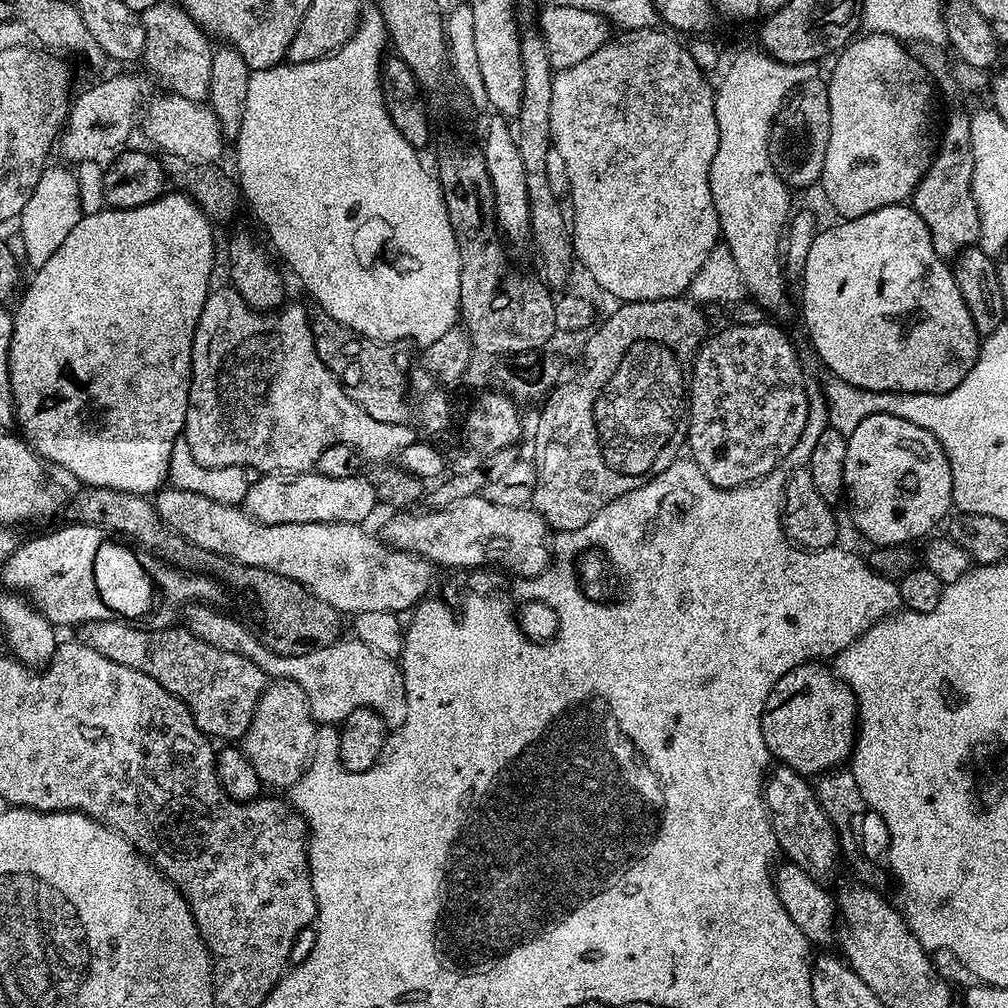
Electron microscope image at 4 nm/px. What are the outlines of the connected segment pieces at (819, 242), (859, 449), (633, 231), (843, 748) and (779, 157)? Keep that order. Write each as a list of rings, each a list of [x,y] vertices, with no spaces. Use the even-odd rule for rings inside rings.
[[[907,203],[882,206],[882,210],[874,210],[870,214],[862,214],[862,218],[853,220],[841,219],[833,228],[817,231],[814,246],[810,246],[810,254],[806,254],[806,270],[802,287],[804,287],[804,328],[808,331],[808,340],[816,351],[816,356],[829,369],[831,375],[840,380],[850,382],[859,388],[875,392],[949,392],[970,374],[980,356],[982,337],[976,333],[974,322],[970,318],[970,310],[966,310],[966,302],[962,302],[962,294],[956,285],[953,269],[948,268],[945,261],[934,250],[934,242],[930,238],[930,230],[926,222]]]
[[[870,414],[854,426],[847,438],[844,467],[846,504],[848,500],[852,507],[852,520],[857,530],[869,540],[869,545],[911,545],[912,540],[919,536],[927,537],[927,532],[949,515],[948,508],[953,507],[950,462],[944,448],[929,432],[922,430],[922,426],[914,426],[914,422],[906,422],[906,418],[898,418],[894,414]]]
[[[659,27],[624,30],[613,35],[594,54],[582,58],[569,68],[559,69],[552,77],[552,93],[550,94],[550,130],[552,131],[552,147],[562,154],[562,162],[566,162],[566,174],[570,178],[568,196],[572,200],[570,231],[572,234],[572,251],[579,267],[594,278],[596,287],[609,292],[617,302],[634,300],[664,300],[683,297],[688,291],[690,282],[694,282],[694,274],[702,270],[702,262],[714,250],[721,239],[720,223],[714,206],[714,198],[710,194],[710,166],[714,162],[714,154],[718,154],[718,118],[716,117],[716,98],[713,85],[708,85],[709,77],[696,65],[691,51],[683,48],[675,35],[667,31],[660,32]]]
[[[805,662],[794,670],[782,674],[770,690],[764,703],[760,725],[762,739],[766,742],[769,753],[776,756],[785,768],[793,768],[805,778],[816,778],[821,774],[831,773],[841,767],[840,763],[851,757],[858,735],[858,709],[856,699],[844,681],[836,677],[831,667],[823,668],[820,662]]]
[[[823,79],[799,84],[784,101],[768,130],[768,153],[774,170],[789,189],[819,185],[822,165],[826,162],[826,142],[830,140],[830,102],[828,85]]]

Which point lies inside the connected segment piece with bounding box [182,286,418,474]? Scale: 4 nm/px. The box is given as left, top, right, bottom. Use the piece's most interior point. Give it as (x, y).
(259, 397)

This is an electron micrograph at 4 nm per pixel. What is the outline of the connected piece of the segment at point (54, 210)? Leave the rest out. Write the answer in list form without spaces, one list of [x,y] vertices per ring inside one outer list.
[[[52,165],[45,167],[42,178],[38,180],[38,185],[18,217],[22,246],[31,269],[44,266],[51,254],[62,246],[62,242],[84,215],[81,206],[77,178],[64,168],[52,167]]]

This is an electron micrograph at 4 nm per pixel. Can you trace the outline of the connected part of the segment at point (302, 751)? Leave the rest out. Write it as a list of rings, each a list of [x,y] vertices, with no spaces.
[[[273,679],[264,689],[242,741],[246,758],[250,758],[250,766],[258,770],[261,785],[291,789],[308,767],[308,757],[312,755],[317,727],[302,686],[298,686],[298,682],[293,680]]]

